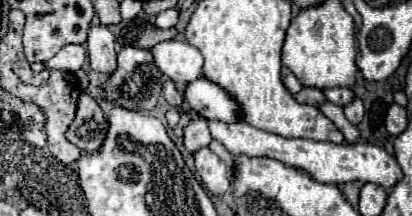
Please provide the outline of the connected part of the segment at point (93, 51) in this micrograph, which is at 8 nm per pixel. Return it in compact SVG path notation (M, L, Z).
M93 25L87 37L87 53L91 69L97 73L111 75L117 69L117 53L115 53L115 37L103 25Z

